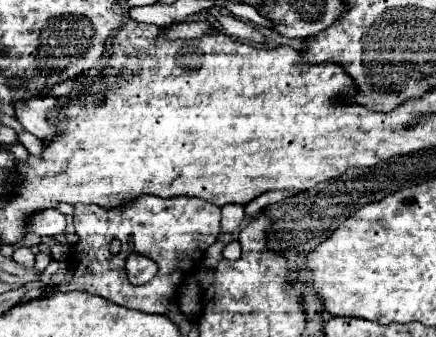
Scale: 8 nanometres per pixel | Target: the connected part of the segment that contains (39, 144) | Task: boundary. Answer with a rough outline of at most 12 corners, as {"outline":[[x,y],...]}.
{"outline":[[20,132],[18,142],[32,156],[42,156],[44,142],[30,132]]}

